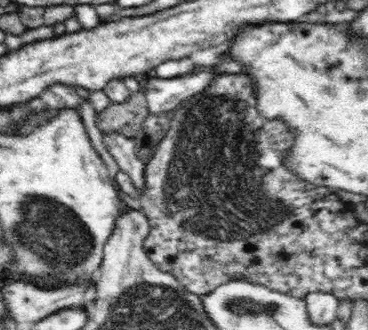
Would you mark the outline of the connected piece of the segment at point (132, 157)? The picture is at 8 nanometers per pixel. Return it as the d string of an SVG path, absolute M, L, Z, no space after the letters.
M117 132L103 133L102 140L111 155L113 155L119 170L127 173L139 194L145 186L145 163L135 153L135 143L132 138Z

